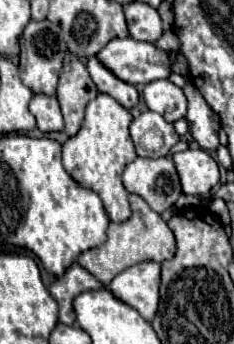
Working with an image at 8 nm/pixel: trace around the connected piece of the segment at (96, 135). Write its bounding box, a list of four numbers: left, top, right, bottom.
[63,95,137,223]

